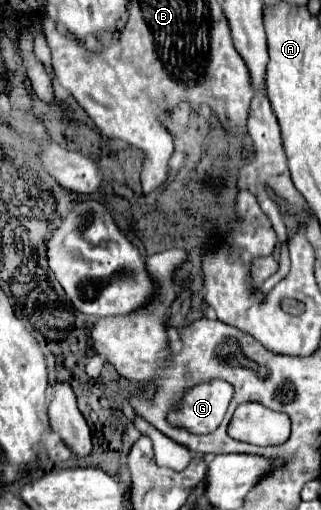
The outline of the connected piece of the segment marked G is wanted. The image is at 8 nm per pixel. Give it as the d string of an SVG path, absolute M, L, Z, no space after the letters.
M210 379L198 383L182 395L178 407L168 411L168 423L196 435L212 433L224 419L232 395L234 387L228 381Z

